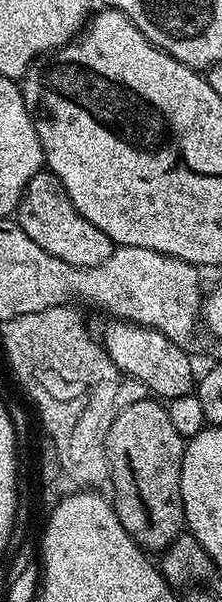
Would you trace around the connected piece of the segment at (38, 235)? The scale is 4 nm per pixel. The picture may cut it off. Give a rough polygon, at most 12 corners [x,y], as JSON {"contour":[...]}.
{"contour":[[49,170],[29,178],[17,223],[78,268],[105,262],[111,239],[75,209]]}

